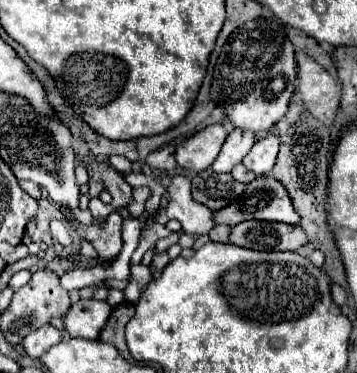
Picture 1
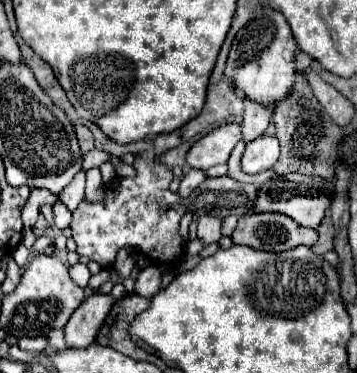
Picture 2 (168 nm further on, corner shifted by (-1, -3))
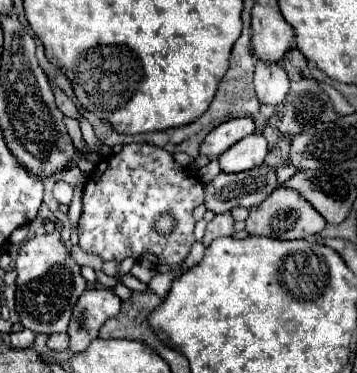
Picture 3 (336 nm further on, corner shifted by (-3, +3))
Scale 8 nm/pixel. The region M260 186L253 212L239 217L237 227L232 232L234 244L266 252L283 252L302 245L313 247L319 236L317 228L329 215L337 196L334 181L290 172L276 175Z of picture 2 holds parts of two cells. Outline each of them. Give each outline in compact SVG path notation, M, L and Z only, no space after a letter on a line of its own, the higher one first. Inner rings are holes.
M290 172L279 174L260 185L254 202L253 212L277 212L288 215L303 227L318 228L329 215L330 208L337 196L334 181L319 176Z
M251 212L239 217L231 239L236 245L266 252L283 252L307 245L313 247L318 240L317 228L303 227L288 215L277 212Z

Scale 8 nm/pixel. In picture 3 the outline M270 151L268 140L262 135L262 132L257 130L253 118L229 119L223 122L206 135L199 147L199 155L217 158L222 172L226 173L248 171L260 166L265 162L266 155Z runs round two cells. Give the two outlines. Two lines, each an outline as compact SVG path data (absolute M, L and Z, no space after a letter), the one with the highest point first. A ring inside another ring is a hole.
M253 118L229 119L214 127L206 135L199 147L199 155L205 155L208 158L219 158L232 145L257 131Z
M257 131L232 145L217 160L222 172L237 173L260 166L270 151L268 140Z

